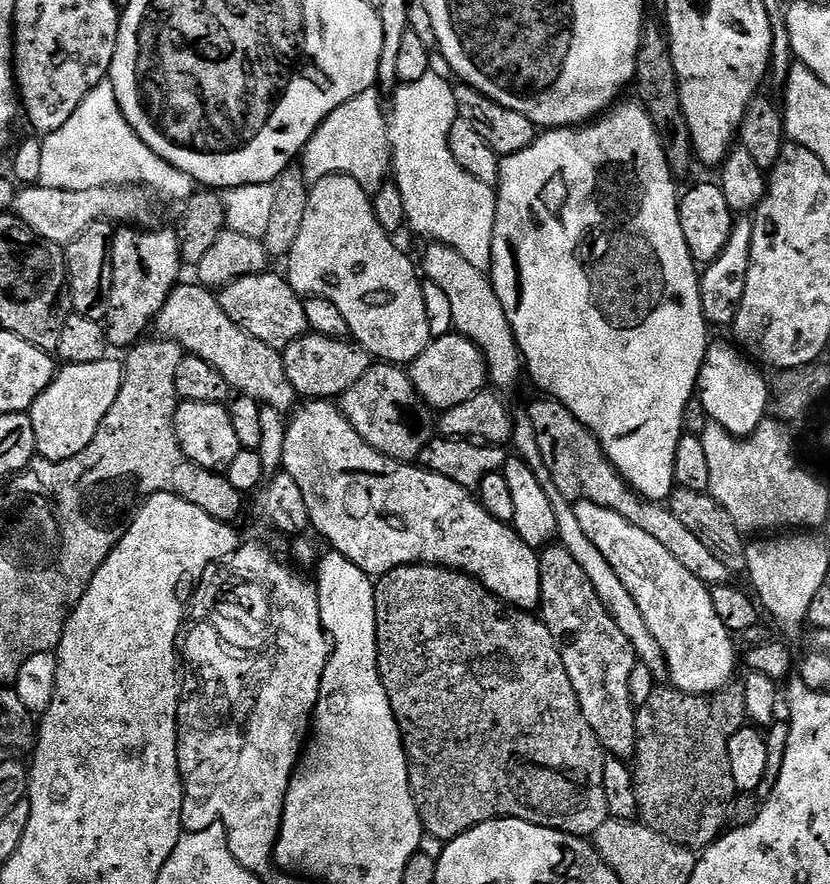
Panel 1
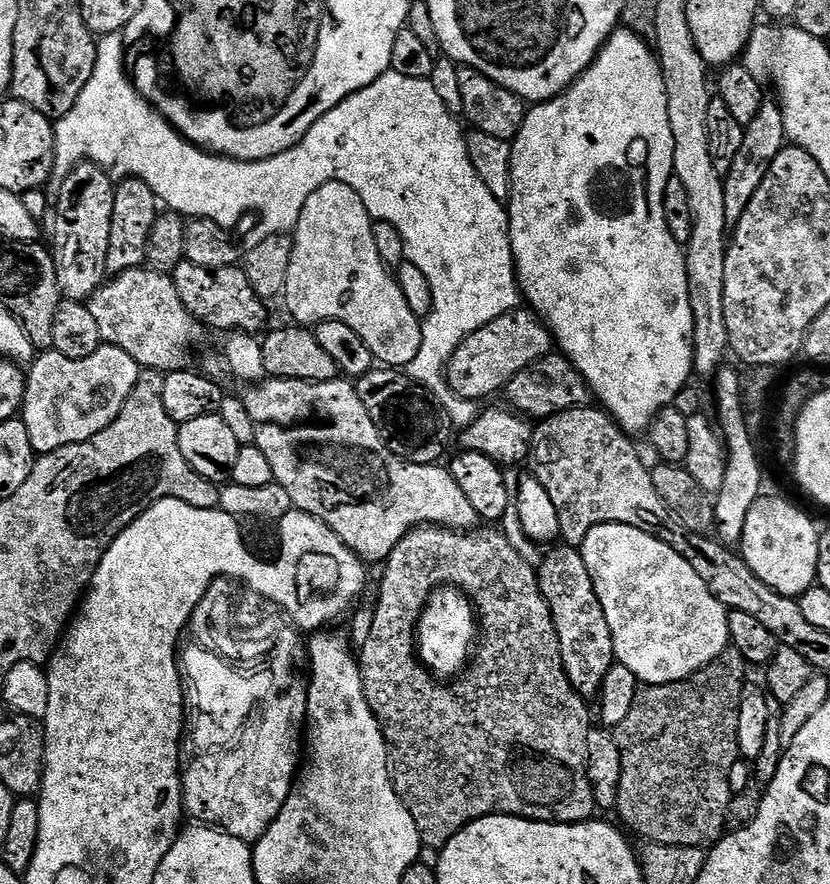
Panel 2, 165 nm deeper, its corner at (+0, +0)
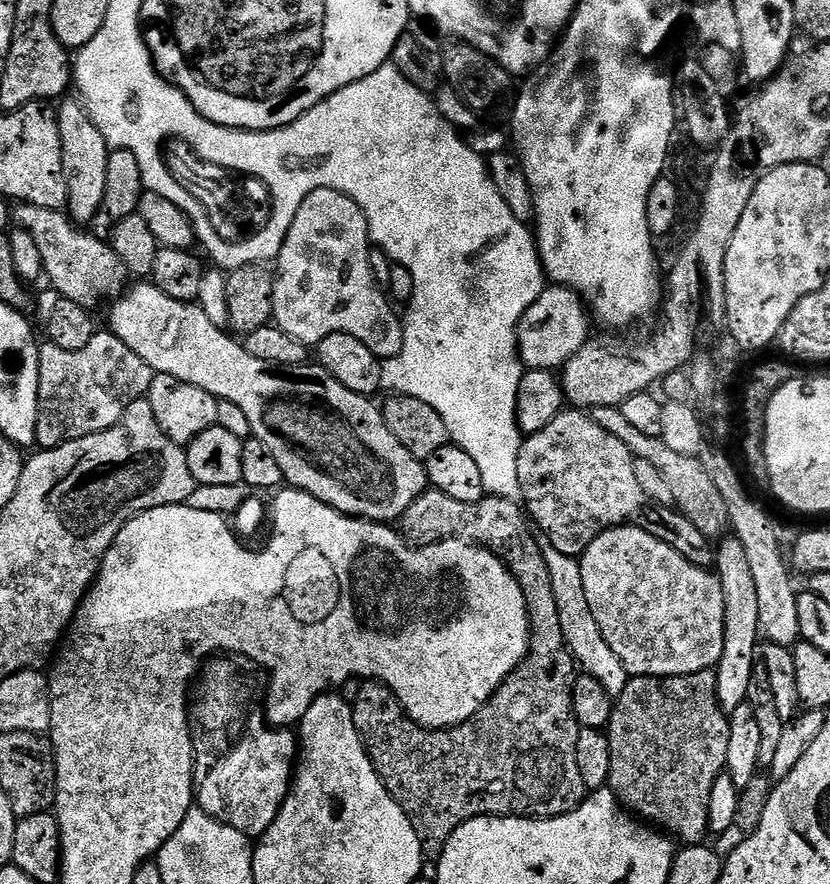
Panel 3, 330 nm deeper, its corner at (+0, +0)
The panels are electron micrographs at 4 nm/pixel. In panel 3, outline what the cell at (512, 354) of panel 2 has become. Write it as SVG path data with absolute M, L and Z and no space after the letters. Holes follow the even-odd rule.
M563 286L545 287L538 302L534 302L534 306L522 314L522 322L516 328L516 350L521 364L525 369L537 368L543 372L563 369L564 364L570 362L570 358L574 358L574 354L578 354L578 350L582 350L582 346L589 340L588 320L590 321L589 309L577 292Z

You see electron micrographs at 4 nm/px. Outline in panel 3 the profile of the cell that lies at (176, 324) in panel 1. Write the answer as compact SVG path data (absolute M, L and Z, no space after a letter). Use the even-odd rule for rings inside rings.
M17 203L14 208L14 220L19 227L34 234L38 245L38 254L42 254L44 276L51 287L60 292L63 299L77 303L89 310L103 302L104 296L115 298L130 284L128 267L118 258L107 239L95 234L87 236L85 229L73 224L71 216L58 210L46 210L42 206Z

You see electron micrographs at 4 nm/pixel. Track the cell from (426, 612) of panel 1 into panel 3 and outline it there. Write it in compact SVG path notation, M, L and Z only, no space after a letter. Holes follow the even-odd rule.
M426 490L417 500L410 502L398 521L398 528L413 546L439 544L442 540L467 540L482 548L491 548L497 554L508 552L508 570L524 588L530 625L528 653L522 663L506 677L479 714L452 728L421 728L404 715L391 690L379 682L361 683L356 700L351 701L354 726L364 740L372 765L386 790L396 799L398 806L402 806L406 818L410 818L410 826L414 826L414 834L418 834L425 857L439 857L454 830L479 816L547 818L573 812L586 798L582 774L578 770L578 734L581 727L574 714L574 682L578 665L564 640L550 570L546 570L546 558L542 558L542 550L536 541L537 533L530 527L525 509L515 500L497 496L485 495L478 502L457 502L441 492Z

